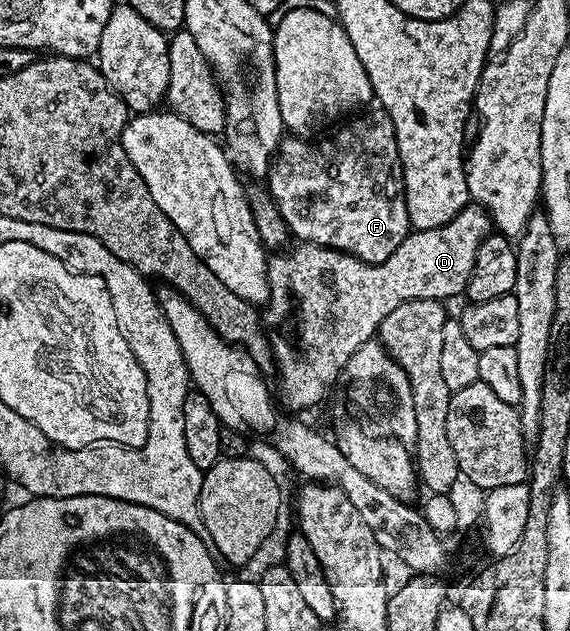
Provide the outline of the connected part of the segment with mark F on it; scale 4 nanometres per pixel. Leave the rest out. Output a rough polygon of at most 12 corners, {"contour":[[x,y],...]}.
{"contour":[[379,107],[319,149],[285,136],[266,188],[297,242],[377,265],[407,239]]}

